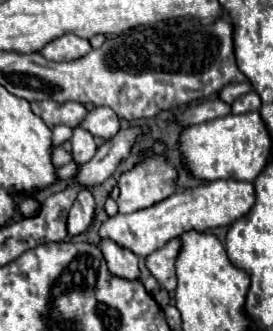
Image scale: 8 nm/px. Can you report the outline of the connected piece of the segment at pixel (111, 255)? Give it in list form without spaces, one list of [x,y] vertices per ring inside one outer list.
[[[102,241],[100,249],[104,253],[104,259],[108,263],[108,269],[112,275],[128,279],[128,281],[136,281],[140,279],[140,269],[138,269],[138,257],[128,251],[128,249],[120,249],[116,243],[112,241]]]

